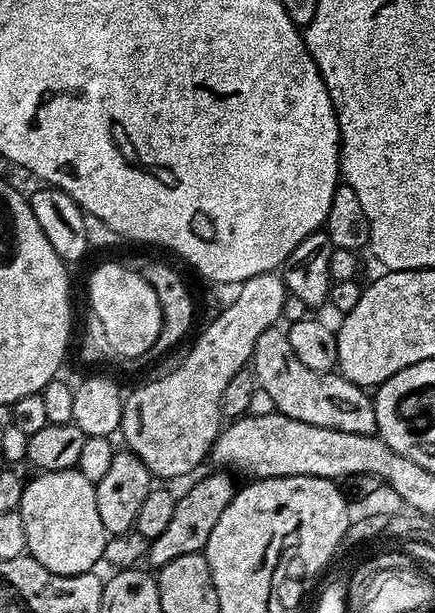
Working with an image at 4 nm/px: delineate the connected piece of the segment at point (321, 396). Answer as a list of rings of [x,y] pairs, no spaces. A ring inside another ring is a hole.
[[[278,325],[269,327],[256,337],[252,360],[252,374],[257,386],[272,397],[275,412],[308,425],[320,425],[324,429],[357,435],[375,434],[378,426],[371,392],[348,381],[341,373],[308,369],[308,365],[292,353],[286,331],[280,328]]]

